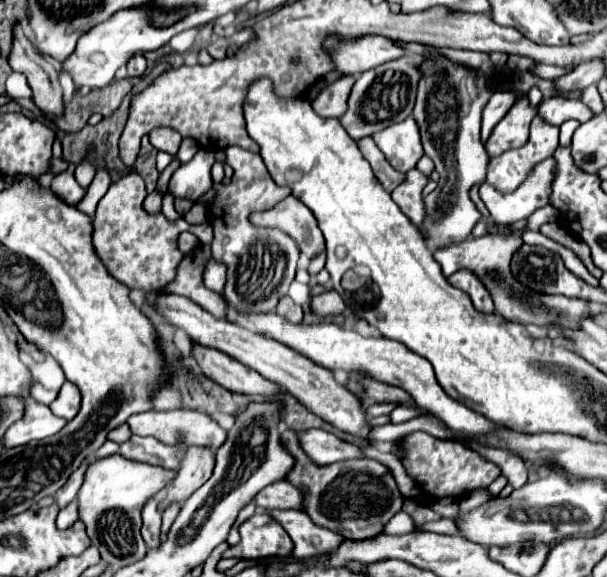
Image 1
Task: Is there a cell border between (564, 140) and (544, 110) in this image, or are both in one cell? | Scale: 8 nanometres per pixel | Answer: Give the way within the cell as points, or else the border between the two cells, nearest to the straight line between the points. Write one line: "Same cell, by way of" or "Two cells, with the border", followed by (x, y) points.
Two cells, with the border (559, 126), (565, 123), (565, 121), (571, 119), (576, 119), (577, 121), (579, 121), (580, 124)

